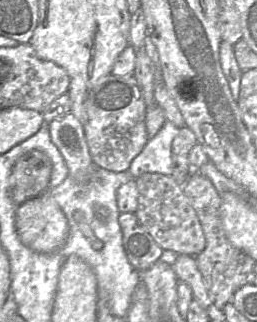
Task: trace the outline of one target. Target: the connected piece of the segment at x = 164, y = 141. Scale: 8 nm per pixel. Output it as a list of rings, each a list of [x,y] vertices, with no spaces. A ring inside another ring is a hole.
[[[166,122],[159,132],[150,138],[143,150],[131,162],[128,173],[136,179],[144,173],[159,173],[172,176],[172,142],[179,129],[172,123]]]

